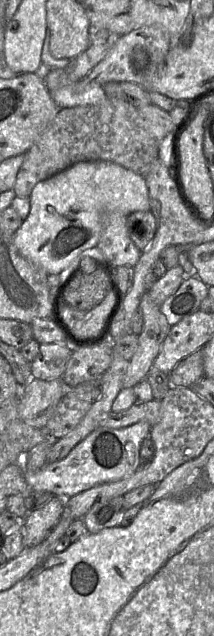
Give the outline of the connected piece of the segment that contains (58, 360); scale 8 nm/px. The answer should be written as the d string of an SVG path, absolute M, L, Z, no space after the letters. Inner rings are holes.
M40 344L39 353L31 362L33 377L41 380L62 378L73 349L64 344Z

